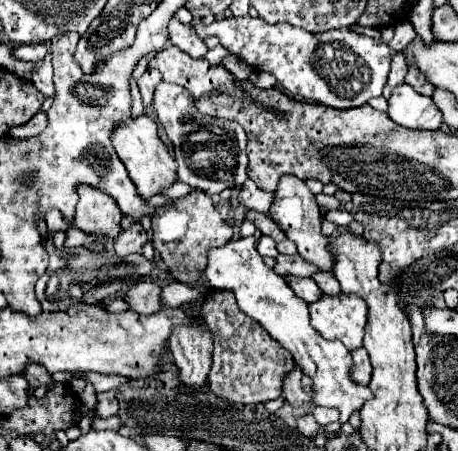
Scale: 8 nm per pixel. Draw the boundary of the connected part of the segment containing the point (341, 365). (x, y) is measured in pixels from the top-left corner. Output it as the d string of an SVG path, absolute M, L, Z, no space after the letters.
M254 237L236 239L222 247L210 249L204 275L214 289L232 289L240 311L256 319L282 347L294 355L294 361L300 365L300 369L314 381L314 405L336 407L340 411L340 423L346 423L348 417L354 411L360 411L364 401L372 397L368 387L356 385L350 379L350 351L342 343L326 341L316 333L316 329L310 325L308 303L298 299L288 283L264 265L254 247Z

